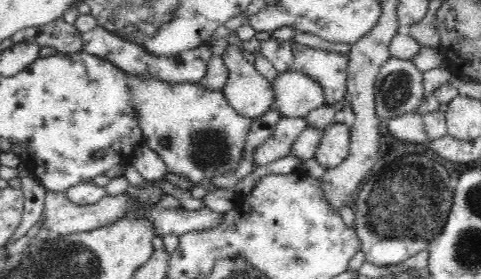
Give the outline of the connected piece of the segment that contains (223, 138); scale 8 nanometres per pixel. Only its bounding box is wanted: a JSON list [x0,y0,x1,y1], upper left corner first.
[127,74,253,184]

